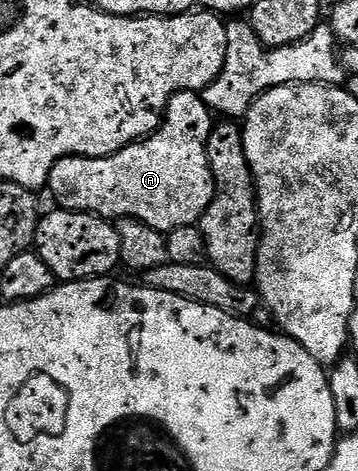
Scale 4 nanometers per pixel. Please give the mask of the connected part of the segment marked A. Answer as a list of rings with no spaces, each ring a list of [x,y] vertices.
[[[179,92],[176,96],[171,97],[167,103],[167,111],[165,119],[150,136],[146,137],[142,142],[136,142],[122,148],[121,151],[113,153],[111,156],[66,156],[56,162],[51,168],[51,179],[49,181],[49,193],[56,200],[60,209],[69,212],[89,212],[93,216],[101,216],[104,218],[130,218],[133,220],[143,220],[149,226],[153,226],[157,231],[164,234],[184,228],[190,224],[198,225],[203,219],[205,210],[209,206],[209,202],[215,196],[215,180],[211,177],[211,163],[207,157],[207,143],[209,142],[209,134],[213,127],[213,113],[208,108],[207,103],[198,92]]]

